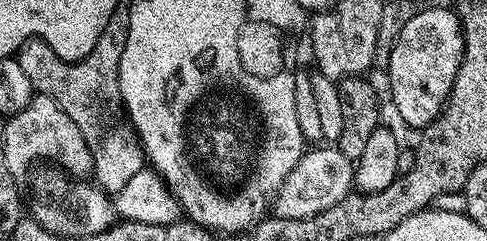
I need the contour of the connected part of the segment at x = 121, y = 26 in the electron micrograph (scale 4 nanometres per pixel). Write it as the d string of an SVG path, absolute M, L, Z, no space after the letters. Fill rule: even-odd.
M113 19L107 30L103 30L95 50L75 64L65 63L45 45L45 41L36 38L28 40L19 50L23 74L31 78L34 89L40 95L52 97L75 122L75 126L79 126L93 155L92 175L109 194L123 190L127 182L131 182L131 178L142 172L147 164L141 142L126 117L119 90L119 62L128 29L128 19Z

